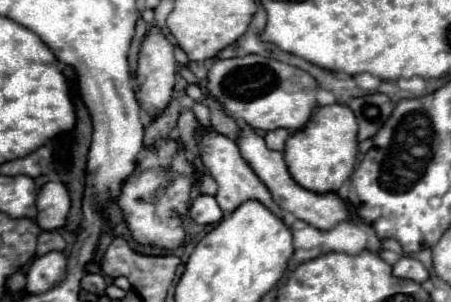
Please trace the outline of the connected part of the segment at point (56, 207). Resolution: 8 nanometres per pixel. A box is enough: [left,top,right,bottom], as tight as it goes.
[36,182,70,230]

